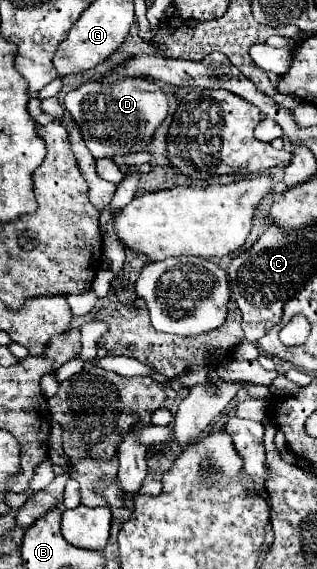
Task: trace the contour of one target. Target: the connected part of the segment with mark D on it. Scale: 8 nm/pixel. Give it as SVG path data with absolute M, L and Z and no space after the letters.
M129 77L115 83L85 83L69 91L63 105L81 129L85 145L93 157L145 151L169 109L167 95L153 81L143 77Z

